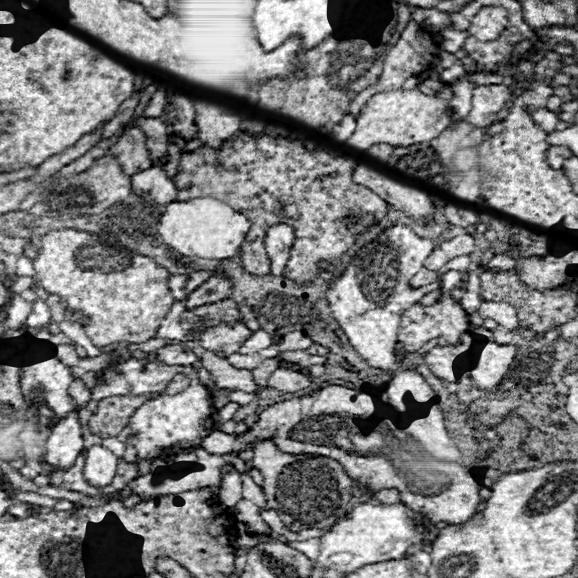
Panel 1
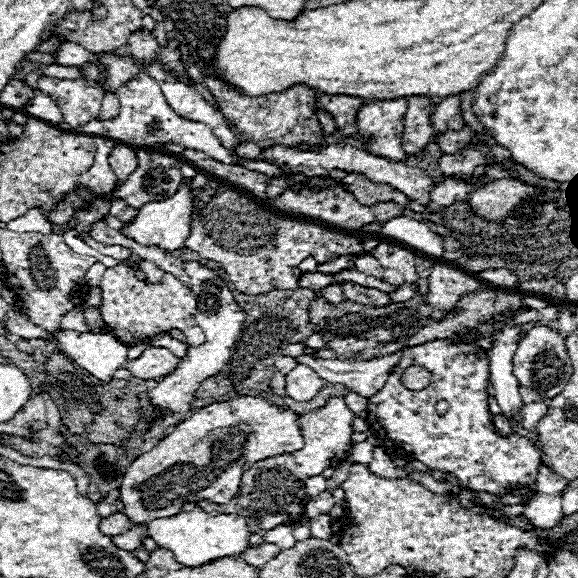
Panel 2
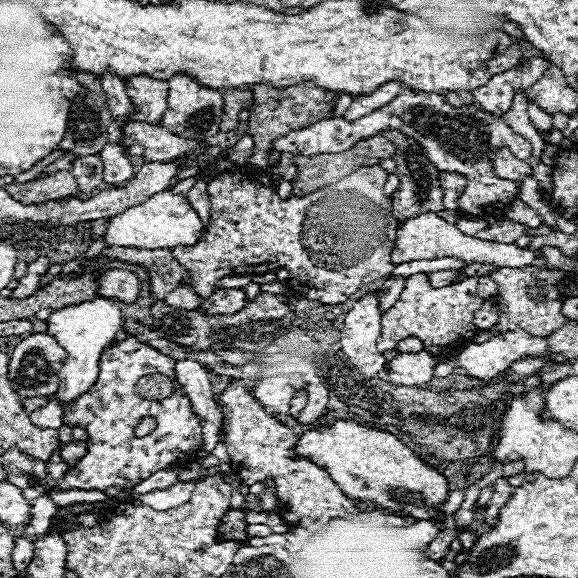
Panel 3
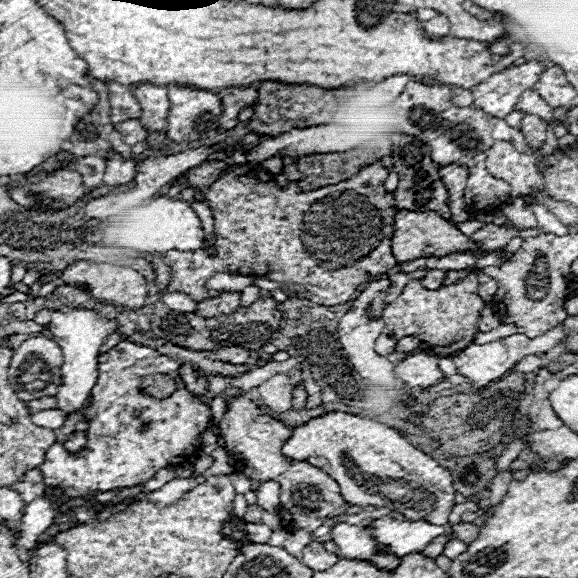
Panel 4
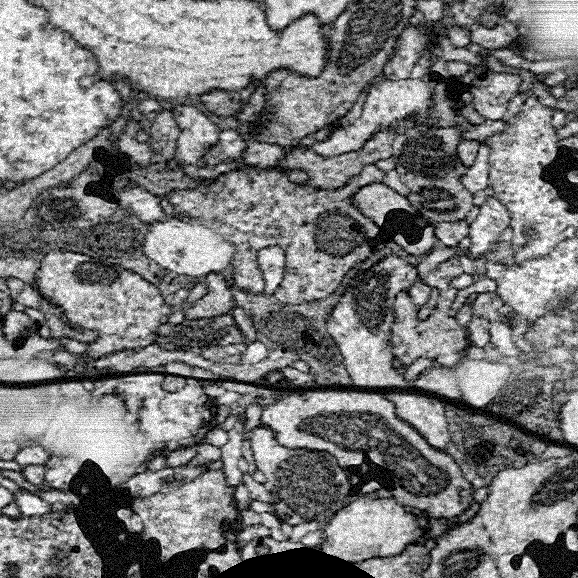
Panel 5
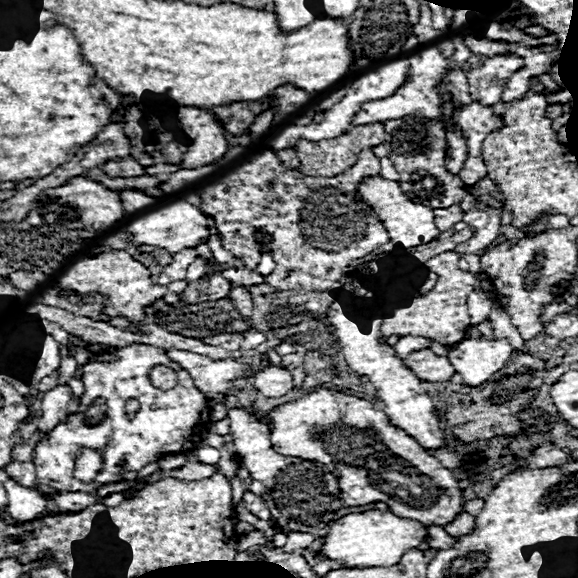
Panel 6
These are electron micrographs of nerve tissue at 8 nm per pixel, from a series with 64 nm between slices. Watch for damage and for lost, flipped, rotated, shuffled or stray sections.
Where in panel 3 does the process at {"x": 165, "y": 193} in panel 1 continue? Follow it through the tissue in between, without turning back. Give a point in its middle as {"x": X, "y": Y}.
{"x": 117, "y": 169}

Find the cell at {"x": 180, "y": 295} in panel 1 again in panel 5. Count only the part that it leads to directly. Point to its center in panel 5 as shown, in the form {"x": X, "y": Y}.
{"x": 173, "y": 300}

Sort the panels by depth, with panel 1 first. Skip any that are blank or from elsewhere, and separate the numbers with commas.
1, 5, 6, 2, 4, 3

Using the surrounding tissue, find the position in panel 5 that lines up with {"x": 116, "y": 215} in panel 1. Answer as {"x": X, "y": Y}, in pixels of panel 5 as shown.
{"x": 109, "y": 233}

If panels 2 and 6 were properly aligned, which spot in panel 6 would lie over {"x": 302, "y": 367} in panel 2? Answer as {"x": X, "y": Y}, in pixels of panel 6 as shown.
{"x": 272, "y": 366}

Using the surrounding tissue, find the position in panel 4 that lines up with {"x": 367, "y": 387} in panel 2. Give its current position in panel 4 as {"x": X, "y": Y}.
{"x": 212, "y": 395}

